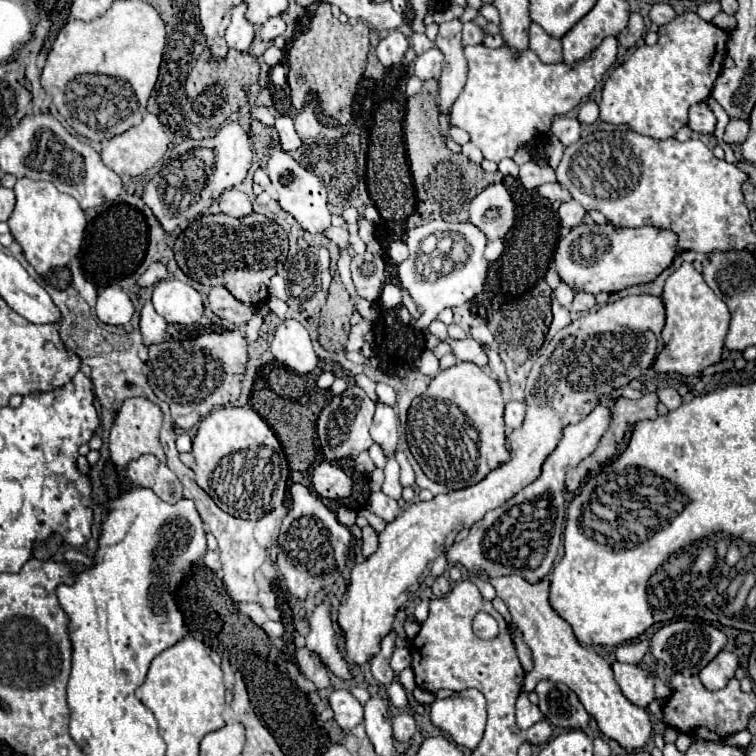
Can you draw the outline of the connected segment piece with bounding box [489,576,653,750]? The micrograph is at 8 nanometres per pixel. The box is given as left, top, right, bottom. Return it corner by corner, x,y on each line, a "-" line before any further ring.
497,576
489,580
491,586
497,590
497,596
505,602
513,616
513,624
523,634
523,640
533,652
533,670
525,674
523,690
531,692
535,682
547,678
553,682
561,682
569,686
579,700
583,702
585,710
597,720
601,732
613,740
617,740
627,750
639,750
653,734
653,726
649,720
649,712
641,706
629,702
615,678
611,666
593,650
581,646
575,640
571,626
551,608
549,604
549,580
539,580
537,584
529,584
523,576

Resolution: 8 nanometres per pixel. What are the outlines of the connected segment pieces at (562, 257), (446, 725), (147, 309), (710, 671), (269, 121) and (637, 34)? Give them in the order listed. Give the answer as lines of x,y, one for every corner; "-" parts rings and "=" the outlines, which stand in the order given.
581,224
557,244
553,262
561,280
577,292
619,292
623,288
655,280
675,258
677,236
655,226
617,228
613,224
=
475,688
431,702
431,720
457,744
475,750
485,730
485,696
=
145,302
141,310
141,334
145,346
153,344
163,344
167,340
167,322
155,312
151,302
=
721,650
701,672
699,672
699,680
703,682
703,686
707,690
719,690
725,688
727,682
733,678
735,670
739,666
739,660
733,652
=
255,106
255,108
251,108
251,116
257,118
257,120
261,120
261,122
267,124
267,126
273,126
273,122
275,122
273,114
271,114
265,106
=
631,14
629,16
629,26
617,36
617,40
623,48
633,48
643,38
643,30
645,30
645,26
643,26
641,14

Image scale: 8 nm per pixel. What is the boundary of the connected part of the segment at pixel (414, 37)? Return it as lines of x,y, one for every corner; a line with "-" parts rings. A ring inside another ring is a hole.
411,34
411,46
413,46
413,50
415,50
417,54
423,54
425,50
433,48
435,44
433,44
425,34

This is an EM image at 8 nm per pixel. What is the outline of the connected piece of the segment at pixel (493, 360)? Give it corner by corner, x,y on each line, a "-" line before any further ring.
483,346
483,350
485,350
487,356
489,356
489,368
491,368
491,372
497,376
499,382
505,382
505,380
507,380
505,366
503,366
503,362
501,362
501,358
499,358
495,346

